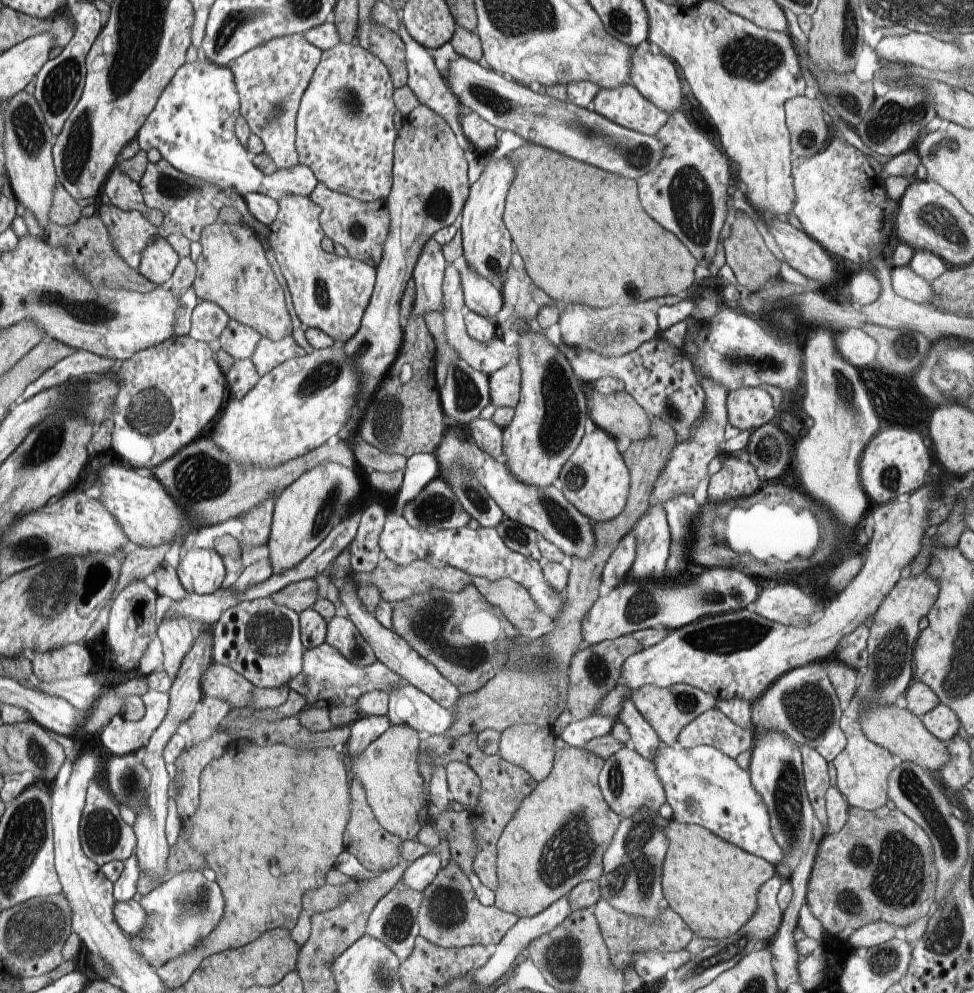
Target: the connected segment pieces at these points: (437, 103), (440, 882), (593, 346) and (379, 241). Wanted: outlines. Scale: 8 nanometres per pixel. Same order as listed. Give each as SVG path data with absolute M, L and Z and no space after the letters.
M404 26L400 28L400 36L405 44L405 55L407 60L407 71L409 77L407 78L407 85L412 89L412 92L418 98L420 104L428 106L442 116L442 118L450 125L452 132L456 135L457 141L464 146L468 145L468 140L463 133L461 127L460 107L457 99L453 97L451 90L444 84L443 78L436 69L434 58L430 56L427 48L424 45L418 44L417 40L414 40L410 33L404 30Z
M451 859L422 892L424 898L418 915L419 934L435 945L446 948L497 945L519 919L515 914L500 910L495 904L484 906L478 900L467 874Z
M566 304L558 323L564 344L572 348L588 348L603 357L619 357L632 352L661 333L657 314L639 304L633 304L630 308L616 304L603 309Z
M322 183L316 185L309 197L321 208L319 221L325 236L334 244L342 245L348 257L376 268L383 257L383 246L389 235L390 215L386 199L362 202L353 196L330 190Z

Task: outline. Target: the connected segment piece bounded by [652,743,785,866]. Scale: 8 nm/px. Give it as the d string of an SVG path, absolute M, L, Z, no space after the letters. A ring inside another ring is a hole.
M662 743L652 762L672 807L672 820L703 826L774 866L784 858L785 852L776 844L770 828L767 806L754 790L749 771L740 768L733 758L710 745L685 749ZM690 801L694 802L694 810L690 810Z

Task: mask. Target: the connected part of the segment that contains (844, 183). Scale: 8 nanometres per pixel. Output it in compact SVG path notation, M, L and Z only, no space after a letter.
M834 139L828 147L811 157L795 157L791 162L793 185L795 186L795 205L792 212L800 220L804 232L823 246L830 254L850 260L861 267L871 268L874 254L884 255L884 221L892 217L898 207L898 201L890 199L886 193L884 178L870 166L868 158L846 139Z

